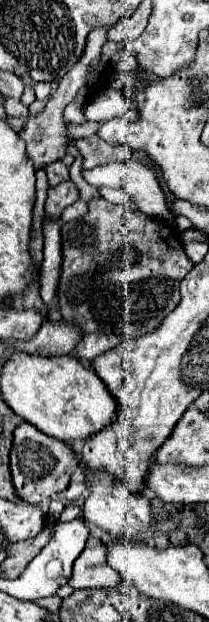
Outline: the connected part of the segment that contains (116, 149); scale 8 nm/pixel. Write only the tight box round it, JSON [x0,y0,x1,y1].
[73,136,153,170]

